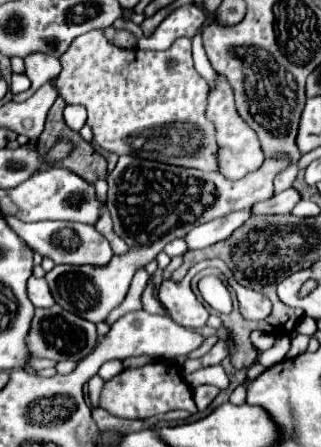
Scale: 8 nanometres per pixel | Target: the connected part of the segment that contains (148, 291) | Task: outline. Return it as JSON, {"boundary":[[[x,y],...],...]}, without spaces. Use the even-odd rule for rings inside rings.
{"boundary":[[[149,277],[149,283],[141,295],[141,303],[143,303],[143,309],[147,313],[153,313],[153,315],[169,315],[167,309],[161,305],[161,301],[155,297],[155,285],[153,285],[153,277]]]}

